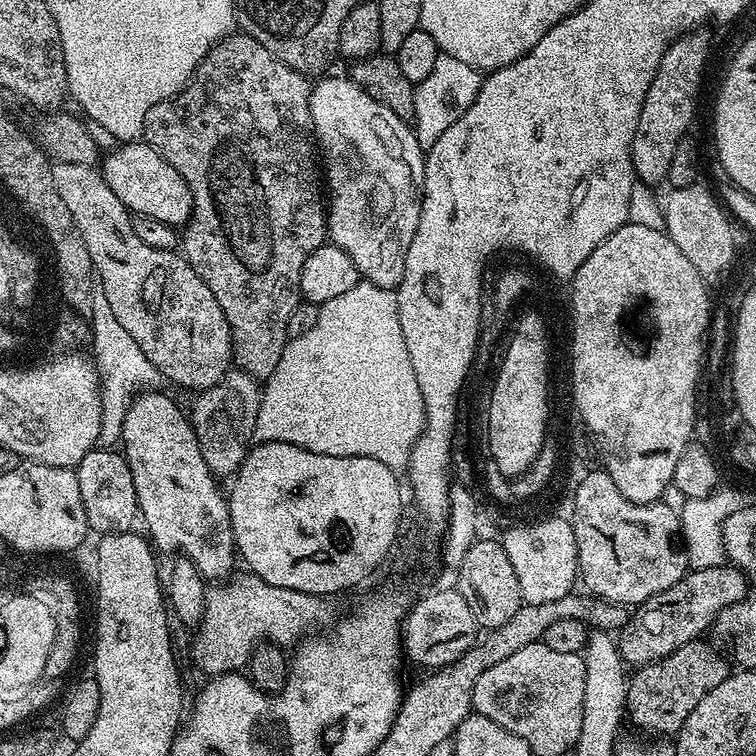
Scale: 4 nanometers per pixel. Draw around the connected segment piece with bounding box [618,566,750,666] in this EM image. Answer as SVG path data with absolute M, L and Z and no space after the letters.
M734 567L691 569L682 579L674 582L674 586L670 586L670 590L662 590L662 594L654 594L654 598L650 598L644 604L639 605L629 615L624 627L618 632L621 658L625 665L639 666L653 664L670 654L674 654L674 650L678 650L678 646L686 646L686 642L701 639L715 624L716 616L722 614L722 610L726 610L726 606L734 606L740 600L745 599L749 592L748 579Z

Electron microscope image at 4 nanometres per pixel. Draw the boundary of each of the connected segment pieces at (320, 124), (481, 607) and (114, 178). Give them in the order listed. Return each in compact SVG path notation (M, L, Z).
M347 75L327 76L320 78L325 78L325 80L315 81L312 84L312 93L310 94L310 118L312 119L314 140L322 153L323 171L324 168L328 171L328 180L326 176L326 215L328 217L326 236L331 243L338 245L342 250L346 250L346 254L350 254L350 262L354 262L354 266L367 283L395 289L406 270L406 250L410 250L410 242L414 242L414 230L418 230L418 218L422 214L426 152L416 140L416 135L410 127L409 121L398 118L398 114L394 114L394 110L386 110L386 106L382 106L382 102L374 102L374 98L370 98L370 94L366 94L366 90L362 90Z
M478 538L466 550L466 558L462 558L462 566L458 569L460 576L454 581L455 587L466 598L470 610L474 610L474 618L481 629L487 630L502 626L513 614L518 614L522 603L522 590L518 590L518 577L514 575L514 566L510 566L510 558L506 558L503 543Z
M124 142L102 160L102 171L110 190L118 194L118 198L127 206L129 212L136 216L145 216L158 222L173 226L187 225L192 219L192 191L190 186L162 158L162 154L143 142Z

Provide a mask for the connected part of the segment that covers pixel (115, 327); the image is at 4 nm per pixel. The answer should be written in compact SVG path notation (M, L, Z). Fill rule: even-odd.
M96 291L94 294L94 310L90 317L92 323L92 352L96 371L100 374L100 405L102 406L102 422L98 430L97 445L111 449L121 443L120 428L128 413L134 397L141 390L151 389L161 383L162 377L154 363L142 354L142 346L130 338L130 333L114 318L114 310L110 310L110 302L106 302L106 294Z

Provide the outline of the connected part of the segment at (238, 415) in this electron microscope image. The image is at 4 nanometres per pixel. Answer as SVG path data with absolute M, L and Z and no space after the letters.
M229 370L216 385L201 391L190 408L192 428L206 458L206 466L215 472L217 477L231 477L240 468L240 463L248 456L248 449L253 443L252 431L258 418L260 405L261 381L248 372Z

